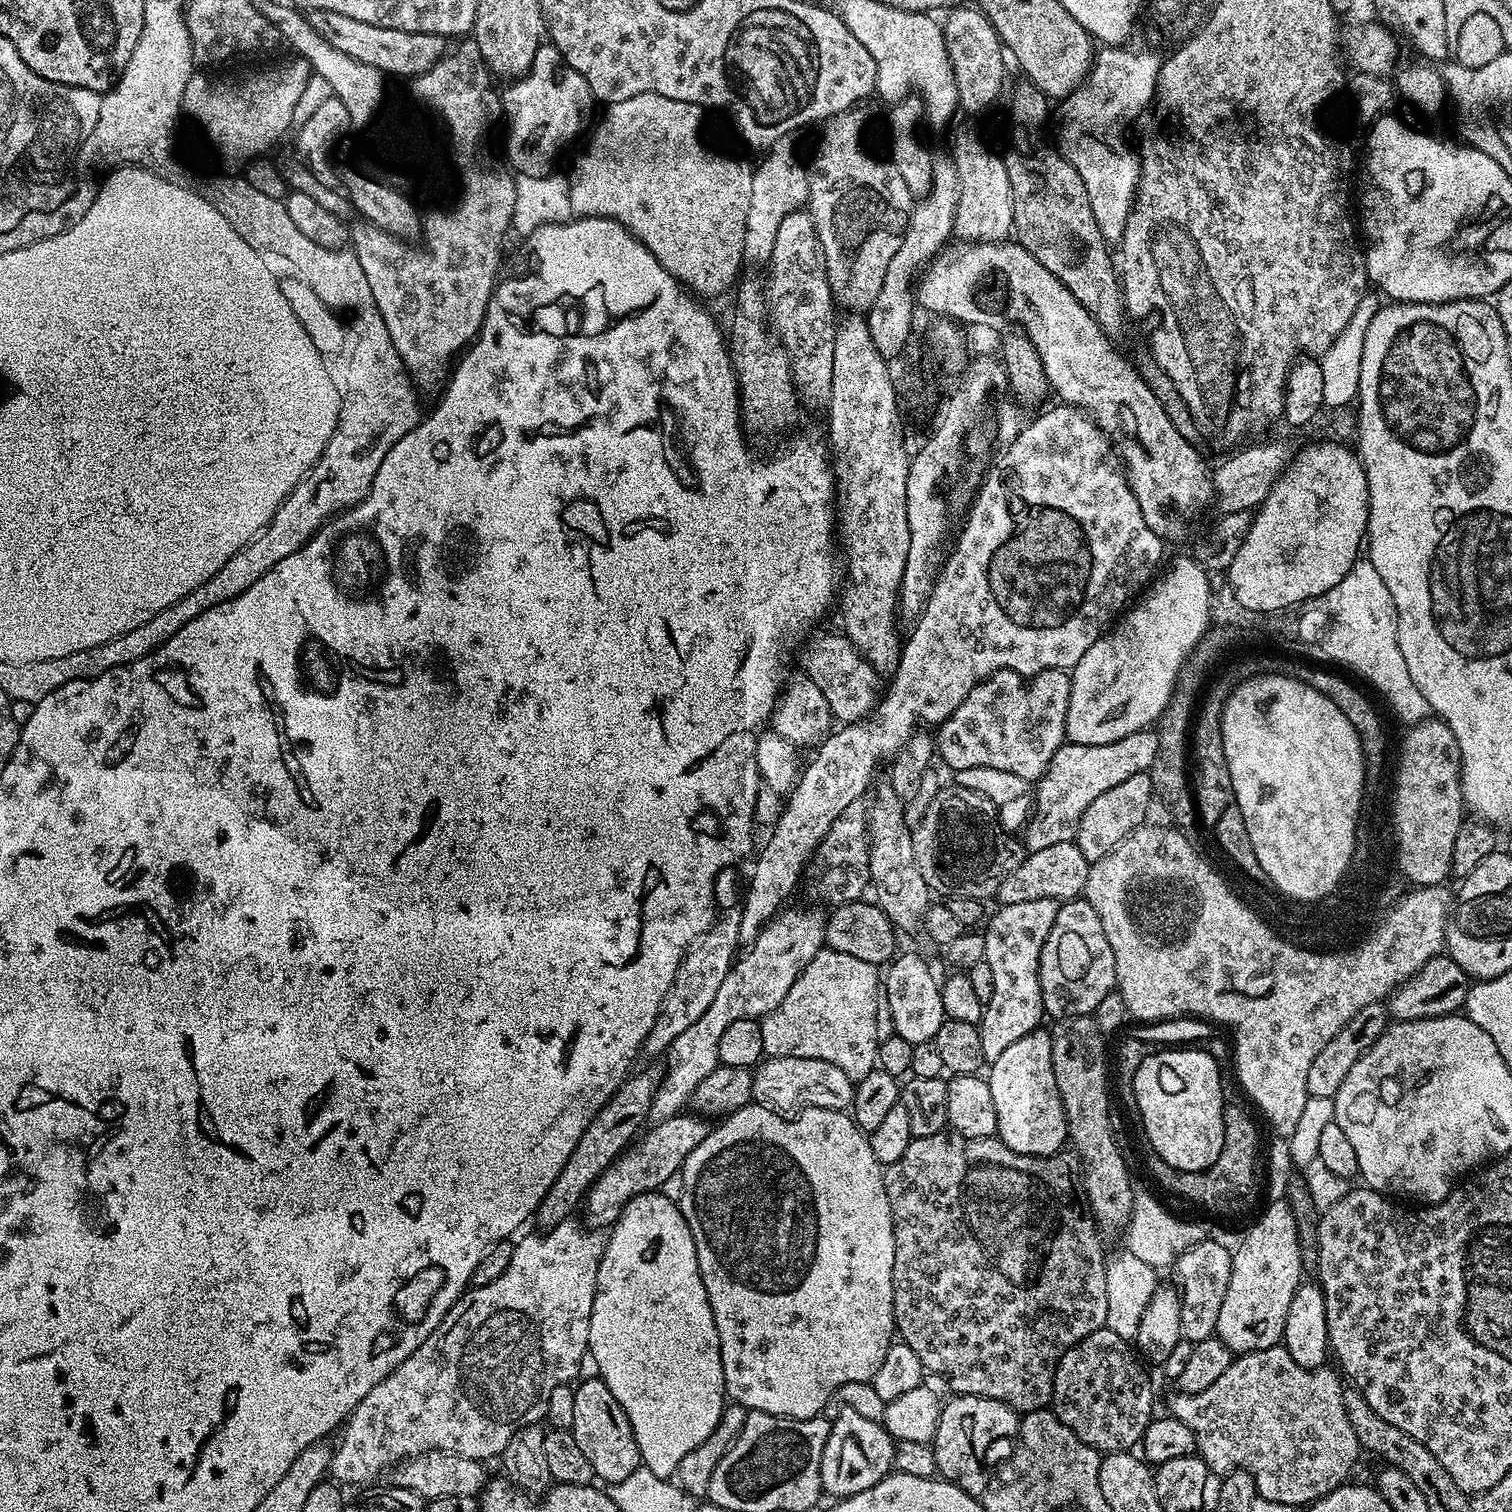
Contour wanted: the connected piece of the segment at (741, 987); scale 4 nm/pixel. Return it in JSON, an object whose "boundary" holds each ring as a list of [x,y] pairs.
{"boundary":[[[790,908],[772,917],[756,939],[747,945],[748,953],[741,955],[726,974],[714,1002],[706,1009],[706,1014],[694,1022],[694,1026],[682,1030],[674,1038],[672,1047],[666,1053],[668,1069],[662,1072],[662,1079],[654,1094],[651,1119],[659,1122],[671,1116],[681,1115],[691,1101],[694,1090],[706,1074],[710,1074],[721,1065],[718,1058],[718,1042],[730,1022],[763,1018],[770,1014],[790,994],[790,986],[800,976],[806,966],[825,947],[827,920],[825,910],[820,908]]]}

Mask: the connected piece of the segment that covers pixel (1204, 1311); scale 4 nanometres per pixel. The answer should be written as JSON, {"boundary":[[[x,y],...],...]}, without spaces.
{"boundary":[[[1213,1238],[1188,1248],[1177,1256],[1174,1263],[1175,1283],[1180,1293],[1180,1335],[1195,1342],[1210,1338],[1216,1331],[1218,1310],[1222,1310],[1222,1298],[1226,1298],[1226,1286],[1230,1286],[1232,1252]]]}

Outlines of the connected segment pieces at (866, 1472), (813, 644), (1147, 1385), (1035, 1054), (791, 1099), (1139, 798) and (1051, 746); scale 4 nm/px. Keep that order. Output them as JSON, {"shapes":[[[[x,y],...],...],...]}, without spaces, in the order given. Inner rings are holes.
{"shapes":[[[[842,1410],[838,1418],[831,1421],[831,1425],[832,1432],[828,1436],[826,1450],[822,1450],[822,1489],[827,1495],[829,1492],[832,1498],[843,1498],[858,1494],[862,1490],[870,1490],[870,1486],[874,1486],[893,1471],[896,1441],[884,1429],[881,1421],[862,1418],[862,1414],[858,1414],[855,1410]]],[[[815,636],[811,637],[813,640],[804,648],[803,675],[812,679],[815,686],[818,686],[829,702],[833,717],[841,725],[858,723],[872,716],[882,692],[881,677],[865,662],[847,636]]],[[[1102,1327],[1082,1338],[1070,1350],[1066,1350],[1056,1367],[1051,1411],[1056,1413],[1065,1426],[1074,1430],[1079,1440],[1086,1442],[1101,1454],[1135,1449],[1144,1436],[1146,1426],[1154,1418],[1152,1384],[1148,1381],[1143,1366],[1136,1361],[1135,1355],[1137,1356],[1137,1353],[1127,1339],[1119,1337],[1110,1328]]],[[[1044,1030],[1030,1032],[1024,1038],[1018,1038],[1018,1042],[1013,1042],[1008,1049],[1002,1050],[1002,1054],[998,1054],[996,1060],[991,1061],[986,1079],[994,1098],[994,1114],[998,1114],[996,1136],[1003,1144],[1010,1146],[1010,1150],[1027,1156],[1052,1156],[1065,1147],[1068,1140],[1068,1119],[1064,1116],[1056,1078],[1052,1065],[1052,1038]]],[[[768,1056],[755,1065],[752,1072],[752,1099],[766,1110],[781,1114],[799,1114],[805,1108],[851,1109],[856,1094],[853,1077],[834,1062],[822,1062],[818,1058],[794,1058],[793,1056]]],[[[1139,772],[1126,778],[1126,782],[1118,782],[1118,786],[1110,786],[1106,794],[1098,794],[1098,798],[1094,798],[1090,806],[1086,806],[1086,814],[1082,814],[1082,822],[1074,841],[1078,850],[1082,850],[1082,854],[1090,862],[1101,860],[1103,856],[1110,854],[1110,850],[1117,848],[1134,829],[1145,823],[1144,815],[1152,802],[1154,803],[1154,793],[1148,772]]],[[[1010,670],[995,672],[974,686],[962,706],[958,706],[958,710],[954,710],[954,714],[939,725],[934,736],[935,751],[953,773],[970,770],[970,766],[994,766],[994,770],[1010,770],[1018,774],[1018,778],[1026,778],[1029,782],[1039,781],[1056,751],[1066,742],[1064,731],[1071,689],[1072,677],[1064,670],[1046,670],[1029,680]]]]}

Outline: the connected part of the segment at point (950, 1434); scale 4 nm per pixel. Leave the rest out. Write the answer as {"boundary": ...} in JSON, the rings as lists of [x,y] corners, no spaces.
{"boundary":[[[985,1396],[951,1397],[953,1400],[943,1405],[938,1418],[938,1430],[932,1439],[937,1473],[954,1486],[966,1490],[966,1494],[980,1498],[986,1489],[990,1473],[984,1469],[984,1459],[995,1440],[1015,1437],[1020,1431],[1020,1416],[1009,1404],[998,1402]]]}

